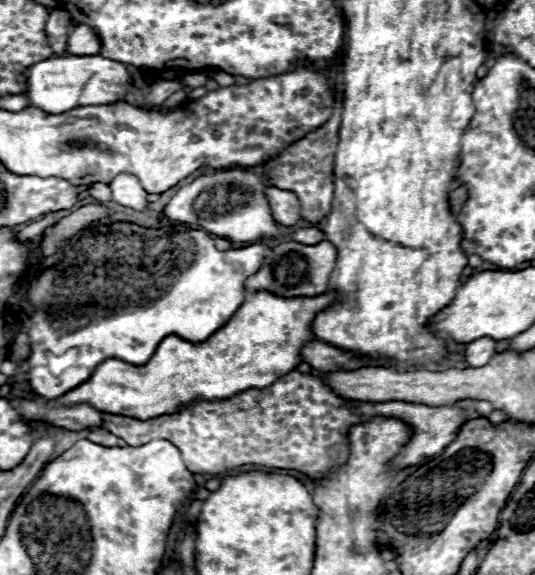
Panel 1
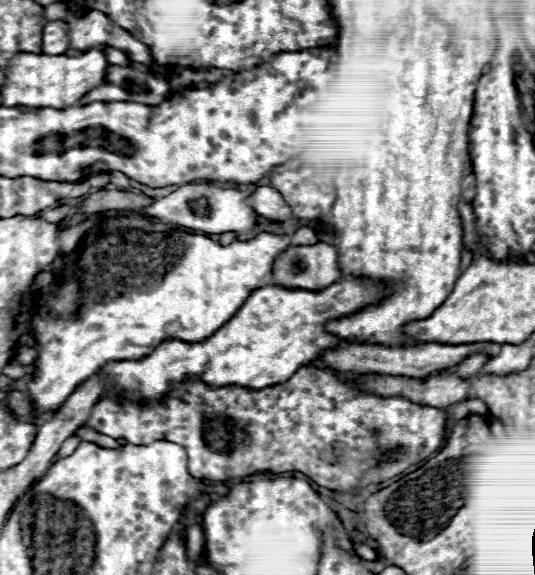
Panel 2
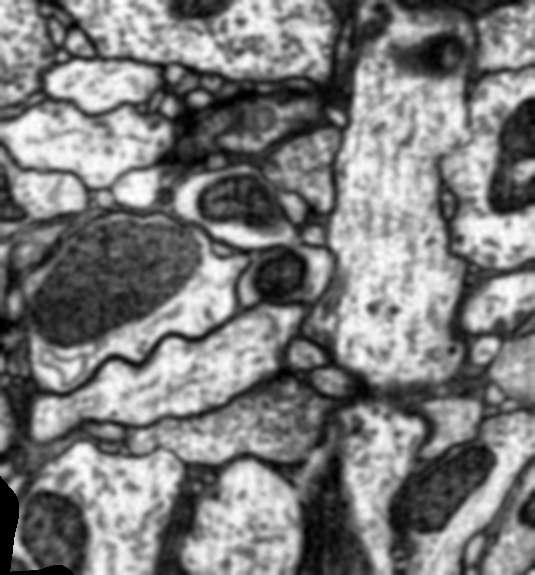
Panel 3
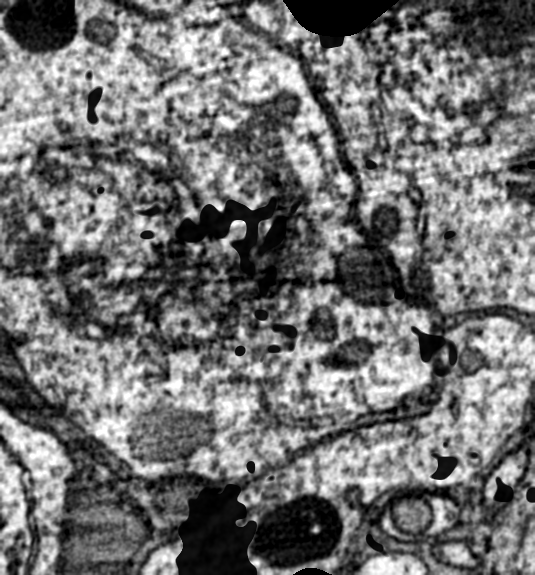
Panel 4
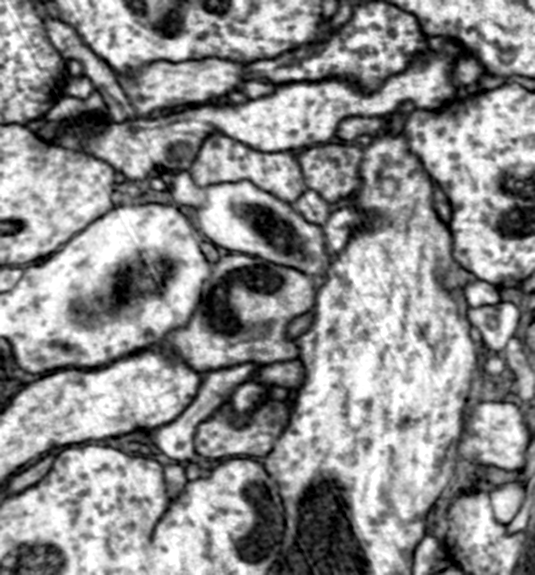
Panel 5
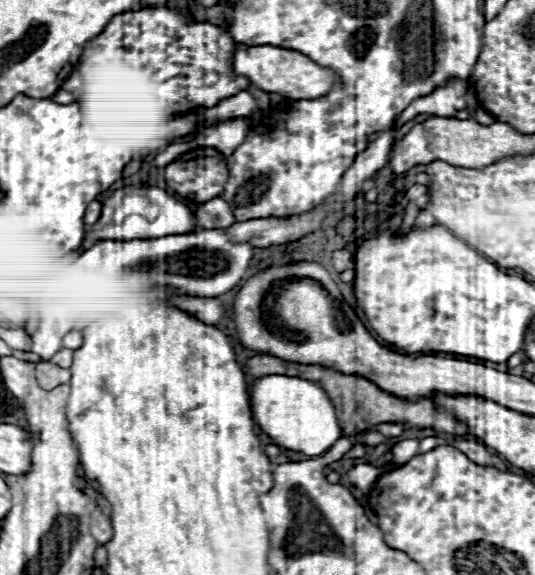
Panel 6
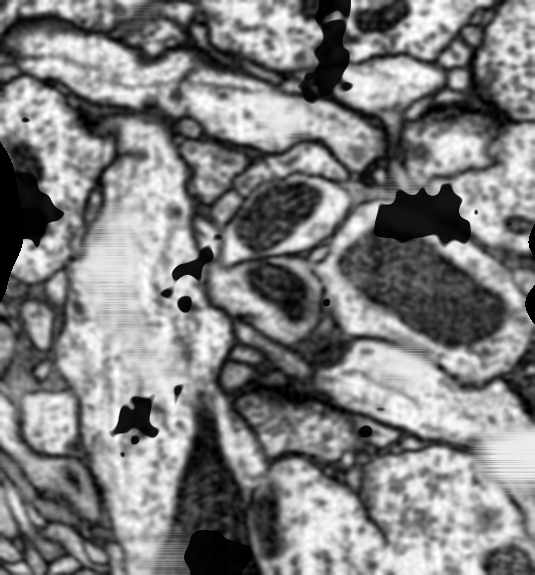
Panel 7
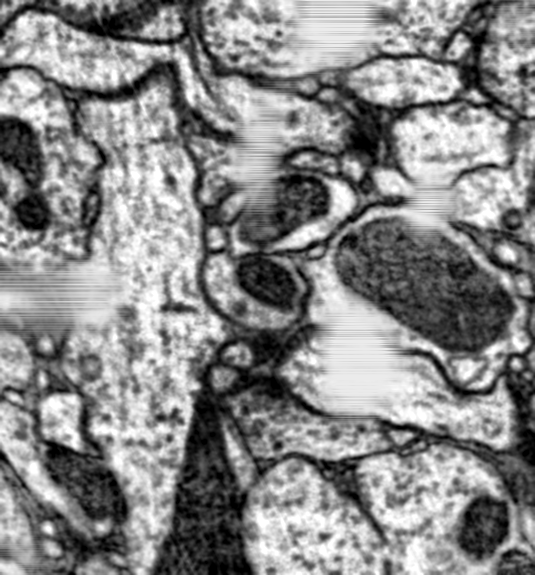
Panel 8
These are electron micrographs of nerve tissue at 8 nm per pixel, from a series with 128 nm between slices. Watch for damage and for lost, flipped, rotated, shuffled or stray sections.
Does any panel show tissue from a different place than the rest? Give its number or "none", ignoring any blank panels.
4

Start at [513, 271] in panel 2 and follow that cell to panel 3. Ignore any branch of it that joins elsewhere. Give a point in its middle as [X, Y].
[502, 304]

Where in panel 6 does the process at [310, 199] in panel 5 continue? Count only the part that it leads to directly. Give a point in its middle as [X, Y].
[215, 214]

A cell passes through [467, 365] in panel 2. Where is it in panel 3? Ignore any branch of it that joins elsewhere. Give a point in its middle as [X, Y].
[484, 350]

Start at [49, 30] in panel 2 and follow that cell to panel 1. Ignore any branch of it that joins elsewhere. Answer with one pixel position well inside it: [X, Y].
[58, 27]

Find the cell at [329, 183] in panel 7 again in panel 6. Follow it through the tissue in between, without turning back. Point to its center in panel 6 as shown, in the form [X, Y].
[205, 264]

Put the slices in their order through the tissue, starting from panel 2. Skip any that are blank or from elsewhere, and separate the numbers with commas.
2, 1, 3, 8, 7, 5, 6

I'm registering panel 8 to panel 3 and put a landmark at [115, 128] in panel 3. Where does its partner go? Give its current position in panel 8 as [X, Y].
[419, 128]

